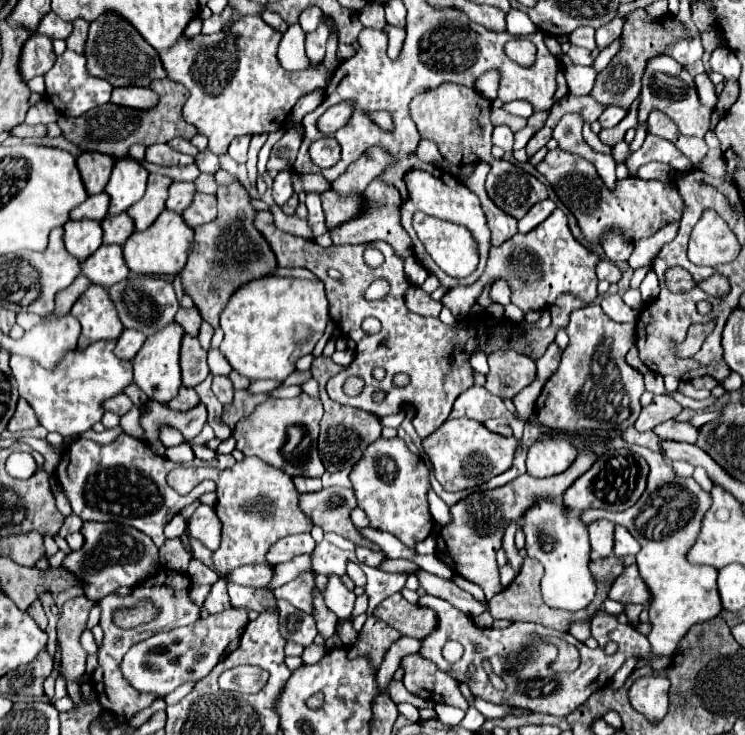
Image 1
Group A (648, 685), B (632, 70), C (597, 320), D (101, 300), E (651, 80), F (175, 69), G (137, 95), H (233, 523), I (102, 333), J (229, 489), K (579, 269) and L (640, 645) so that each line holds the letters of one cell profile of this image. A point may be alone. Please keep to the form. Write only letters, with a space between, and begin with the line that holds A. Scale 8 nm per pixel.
A
B
C
D I
E
F
G
H J
K
L

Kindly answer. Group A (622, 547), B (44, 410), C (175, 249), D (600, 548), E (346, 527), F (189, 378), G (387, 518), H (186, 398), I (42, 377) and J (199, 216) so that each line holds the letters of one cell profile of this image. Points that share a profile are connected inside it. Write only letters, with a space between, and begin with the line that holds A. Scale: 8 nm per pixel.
A
B I
C
D
E
F
G
H
J

